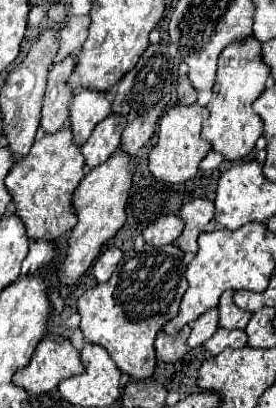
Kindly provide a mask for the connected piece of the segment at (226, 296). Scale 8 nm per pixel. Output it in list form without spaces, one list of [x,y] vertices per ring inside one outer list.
[[[224,291],[222,293],[220,303],[218,303],[218,313],[220,313],[218,325],[224,327],[224,329],[244,329],[252,315],[234,307],[232,297],[234,297],[234,291]]]

